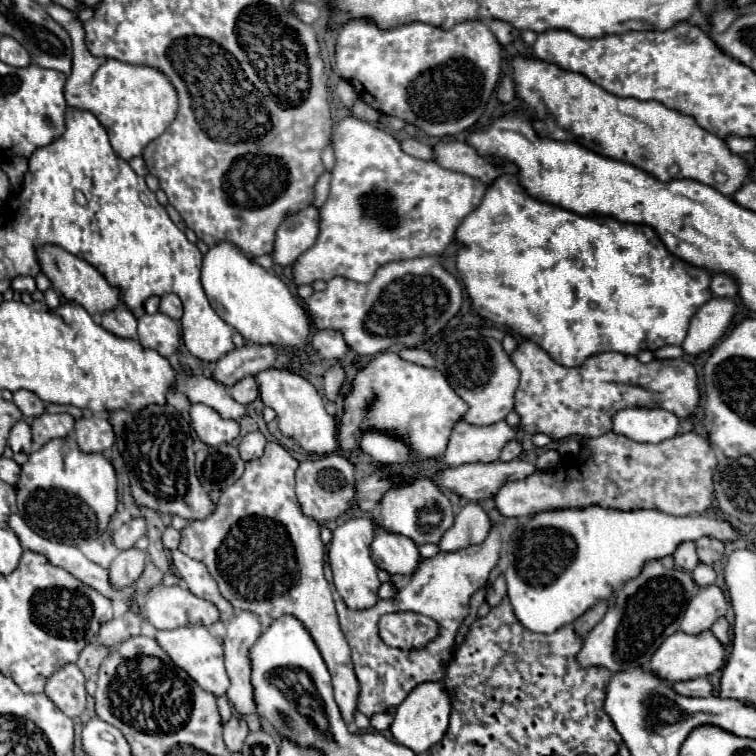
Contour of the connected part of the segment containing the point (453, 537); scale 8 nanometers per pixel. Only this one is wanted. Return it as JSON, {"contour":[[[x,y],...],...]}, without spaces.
{"contour":[[[469,502],[455,516],[453,526],[441,538],[439,548],[443,552],[453,552],[473,544],[481,544],[487,538],[489,530],[491,530],[491,520],[485,514],[485,510],[477,502]]]}

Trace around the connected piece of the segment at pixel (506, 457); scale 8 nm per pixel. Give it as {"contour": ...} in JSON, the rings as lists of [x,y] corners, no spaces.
{"contour":[[[511,440],[511,442],[505,444],[505,448],[503,448],[499,460],[501,460],[501,462],[509,462],[509,460],[515,460],[519,454],[521,454],[521,446],[519,446],[519,442]]]}

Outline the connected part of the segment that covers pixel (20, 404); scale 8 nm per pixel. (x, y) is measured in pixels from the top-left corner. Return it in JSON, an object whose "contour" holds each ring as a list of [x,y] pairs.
{"contour":[[[17,390],[17,392],[13,392],[13,402],[23,412],[23,416],[41,416],[43,414],[43,406],[45,406],[43,400],[37,398],[29,390]]]}

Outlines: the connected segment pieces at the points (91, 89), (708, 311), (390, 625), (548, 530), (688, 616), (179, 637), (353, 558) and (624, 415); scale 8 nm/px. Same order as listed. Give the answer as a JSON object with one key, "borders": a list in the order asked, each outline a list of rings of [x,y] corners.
{"borders":[[[[51,4],[47,8],[47,14],[61,24],[71,40],[73,40],[73,70],[67,76],[65,84],[65,100],[71,108],[77,110],[89,110],[95,114],[95,118],[103,124],[103,128],[109,134],[109,142],[115,150],[115,154],[123,160],[129,160],[133,156],[141,156],[143,148],[161,136],[165,128],[175,120],[177,108],[179,108],[179,96],[171,80],[151,66],[133,66],[119,60],[107,60],[107,58],[95,58],[85,48],[85,32],[81,22],[77,20],[75,12],[65,10],[57,4]]],[[[711,298],[707,304],[703,304],[689,324],[685,342],[681,344],[683,352],[697,356],[701,352],[711,350],[717,344],[717,340],[725,334],[733,318],[733,312],[735,312],[733,300]]],[[[393,612],[379,620],[381,638],[395,648],[421,648],[437,636],[437,622],[417,612]]],[[[591,504],[585,508],[563,508],[563,510],[547,510],[531,516],[523,526],[517,528],[517,536],[513,534],[505,548],[505,580],[511,606],[515,610],[517,620],[529,628],[531,632],[551,634],[557,628],[571,624],[587,610],[591,610],[601,600],[609,600],[613,590],[623,586],[627,580],[641,574],[647,562],[661,560],[671,556],[679,544],[687,540],[697,540],[701,536],[717,536],[717,540],[735,540],[739,532],[729,522],[711,520],[707,516],[671,516],[661,510],[619,510],[607,508],[599,504]]],[[[717,584],[705,586],[689,602],[689,608],[681,622],[681,630],[687,634],[699,634],[703,630],[709,630],[721,616],[725,616],[727,608],[729,602],[719,586]]],[[[181,626],[181,628],[175,628],[175,630],[159,630],[155,640],[169,654],[169,658],[179,668],[183,668],[205,692],[211,692],[215,698],[223,696],[227,692],[229,678],[227,678],[225,666],[223,666],[223,648],[217,642],[217,638],[209,634],[207,628],[201,628],[201,626]]],[[[351,518],[335,528],[333,540],[329,544],[329,564],[333,570],[333,586],[341,600],[351,610],[373,608],[379,600],[377,590],[381,586],[377,578],[377,566],[371,558],[371,542],[375,538],[377,524],[373,518]]],[[[625,408],[613,416],[613,432],[657,444],[679,432],[679,418],[663,408]]]]}

